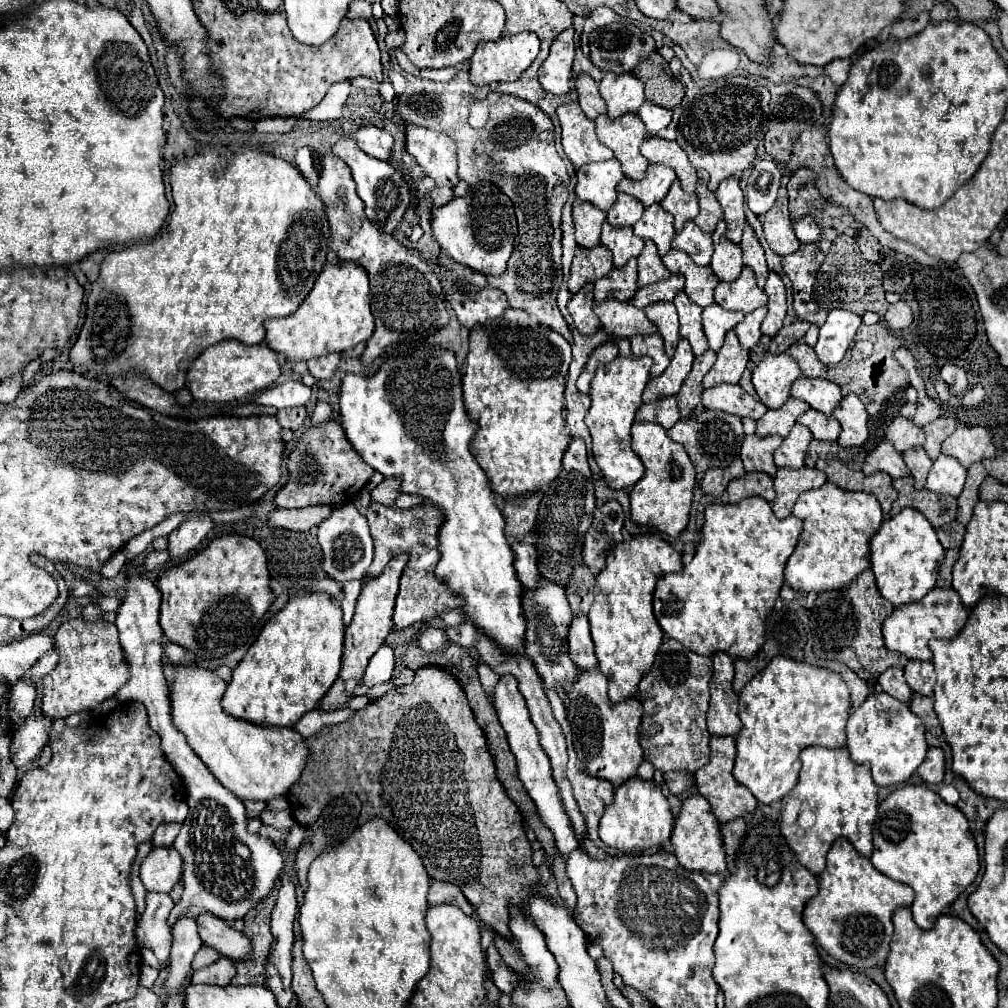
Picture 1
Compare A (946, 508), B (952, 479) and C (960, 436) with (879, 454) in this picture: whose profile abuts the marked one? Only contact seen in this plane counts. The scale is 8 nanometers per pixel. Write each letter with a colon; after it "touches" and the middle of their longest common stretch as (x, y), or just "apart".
A: touches (901, 476)
B: apart
C: apart

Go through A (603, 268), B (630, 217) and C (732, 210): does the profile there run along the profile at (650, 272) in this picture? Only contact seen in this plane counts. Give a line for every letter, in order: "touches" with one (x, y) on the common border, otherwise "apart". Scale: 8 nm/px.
A: apart
B: apart
C: apart

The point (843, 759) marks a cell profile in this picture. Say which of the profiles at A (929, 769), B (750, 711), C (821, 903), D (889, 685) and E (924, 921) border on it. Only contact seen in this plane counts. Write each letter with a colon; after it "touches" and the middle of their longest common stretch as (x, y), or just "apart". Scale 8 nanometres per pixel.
A: apart
B: touches (800, 762)
C: touches (849, 842)
D: apart
E: touches (871, 830)

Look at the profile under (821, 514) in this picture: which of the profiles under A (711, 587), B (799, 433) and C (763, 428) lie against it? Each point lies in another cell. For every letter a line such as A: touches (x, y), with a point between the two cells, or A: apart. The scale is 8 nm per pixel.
A: touches (795, 545)
B: apart
C: apart

